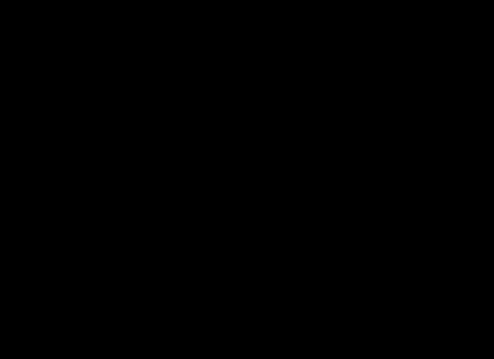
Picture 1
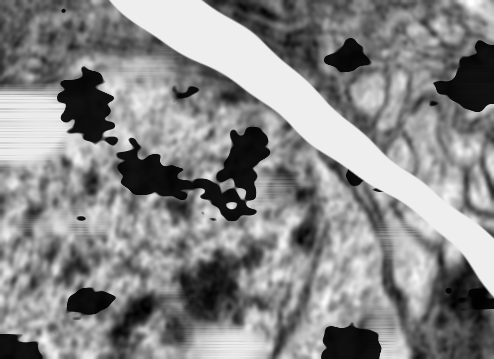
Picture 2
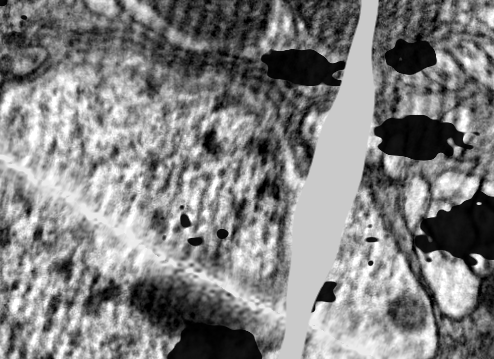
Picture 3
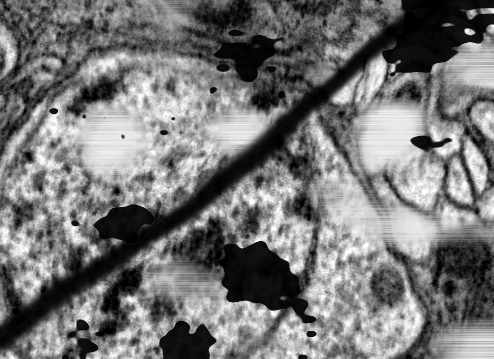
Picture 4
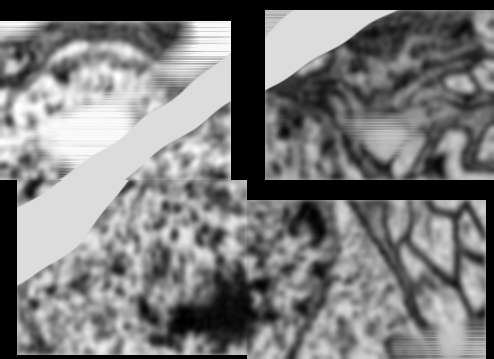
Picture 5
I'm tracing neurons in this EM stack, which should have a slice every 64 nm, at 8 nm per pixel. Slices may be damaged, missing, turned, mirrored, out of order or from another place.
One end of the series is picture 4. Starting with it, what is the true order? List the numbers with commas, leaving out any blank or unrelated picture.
4, 2, 5, 3

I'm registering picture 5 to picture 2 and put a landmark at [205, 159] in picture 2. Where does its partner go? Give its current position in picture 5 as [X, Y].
[205, 173]

